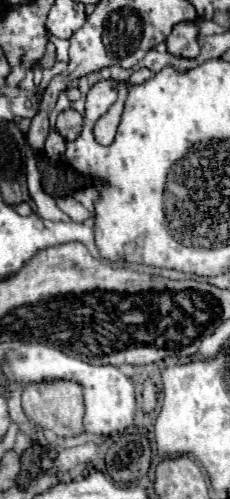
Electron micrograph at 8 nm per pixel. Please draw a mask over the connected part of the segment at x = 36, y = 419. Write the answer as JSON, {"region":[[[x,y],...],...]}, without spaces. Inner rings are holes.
{"region":[[[64,378],[28,382],[22,388],[22,408],[36,426],[44,430],[52,430],[58,436],[76,436],[84,432],[82,426],[84,400],[82,400],[82,386],[78,382],[64,380]]]}

